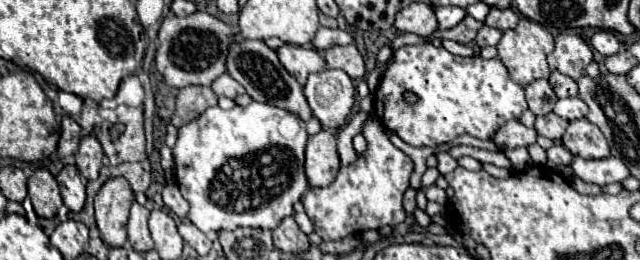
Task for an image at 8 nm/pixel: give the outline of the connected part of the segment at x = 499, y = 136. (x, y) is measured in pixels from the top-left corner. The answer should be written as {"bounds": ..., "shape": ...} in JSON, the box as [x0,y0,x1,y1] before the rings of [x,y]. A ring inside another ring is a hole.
{"bounds":[494,121,538,147],"shape":[[[508,121],[496,133],[494,143],[500,147],[528,147],[530,143],[536,141],[536,135],[538,135],[536,129],[530,129],[520,121]]]}

